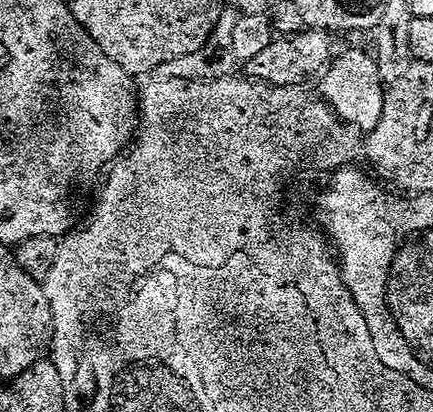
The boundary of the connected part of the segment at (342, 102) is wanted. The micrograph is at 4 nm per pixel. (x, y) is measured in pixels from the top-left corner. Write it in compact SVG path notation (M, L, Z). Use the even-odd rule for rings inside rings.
M353 47L342 55L334 54L325 70L320 72L316 80L317 88L315 88L316 94L324 99L326 105L344 123L348 123L350 127L361 133L368 133L371 129L375 129L379 121L379 113L383 113L385 100L385 87L379 77L379 69L375 65L372 54L368 50L365 51Z

